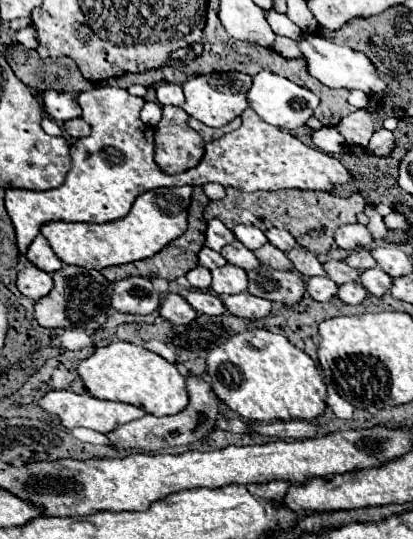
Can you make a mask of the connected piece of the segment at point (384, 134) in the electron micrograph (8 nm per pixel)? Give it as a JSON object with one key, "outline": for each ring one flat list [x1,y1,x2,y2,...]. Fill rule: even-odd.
{"outline":[[380,129,380,131,376,131,372,135,368,151,374,153,374,155,378,155,378,157,388,157,392,153,392,149,394,149,394,143,396,143,396,139,394,139,392,131]]}

